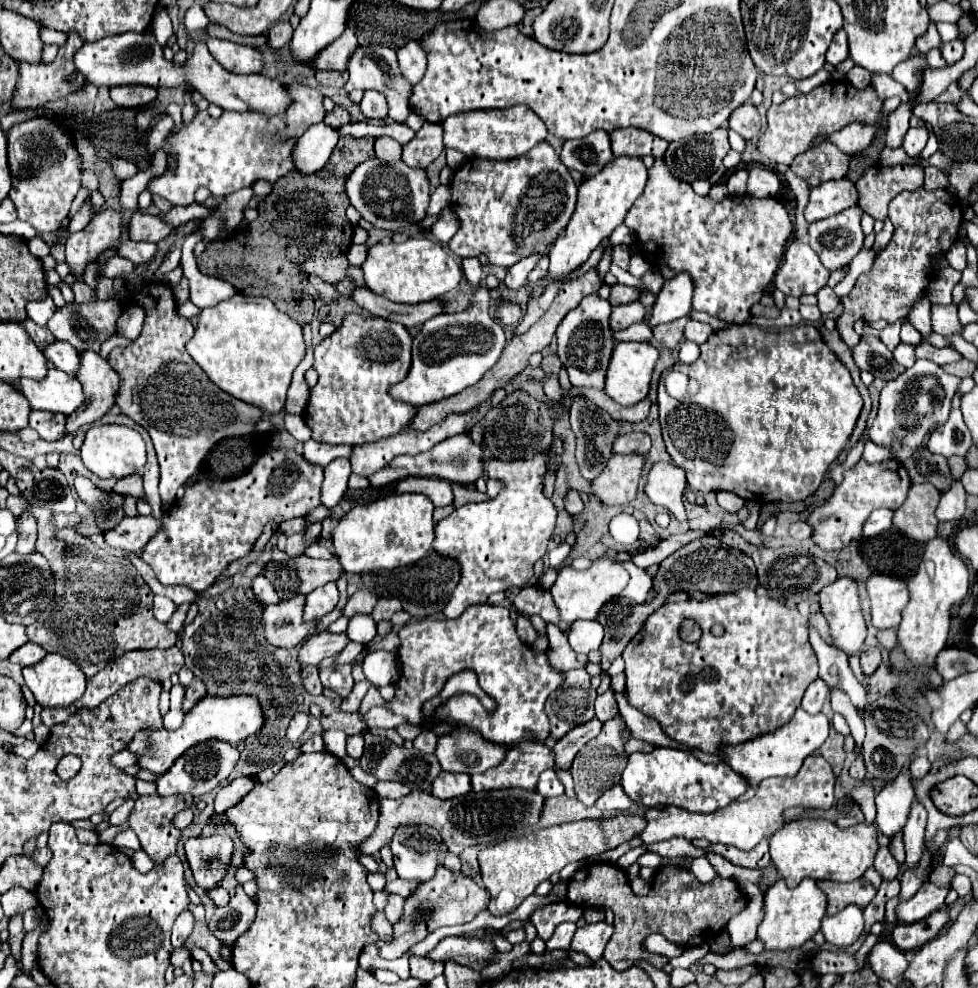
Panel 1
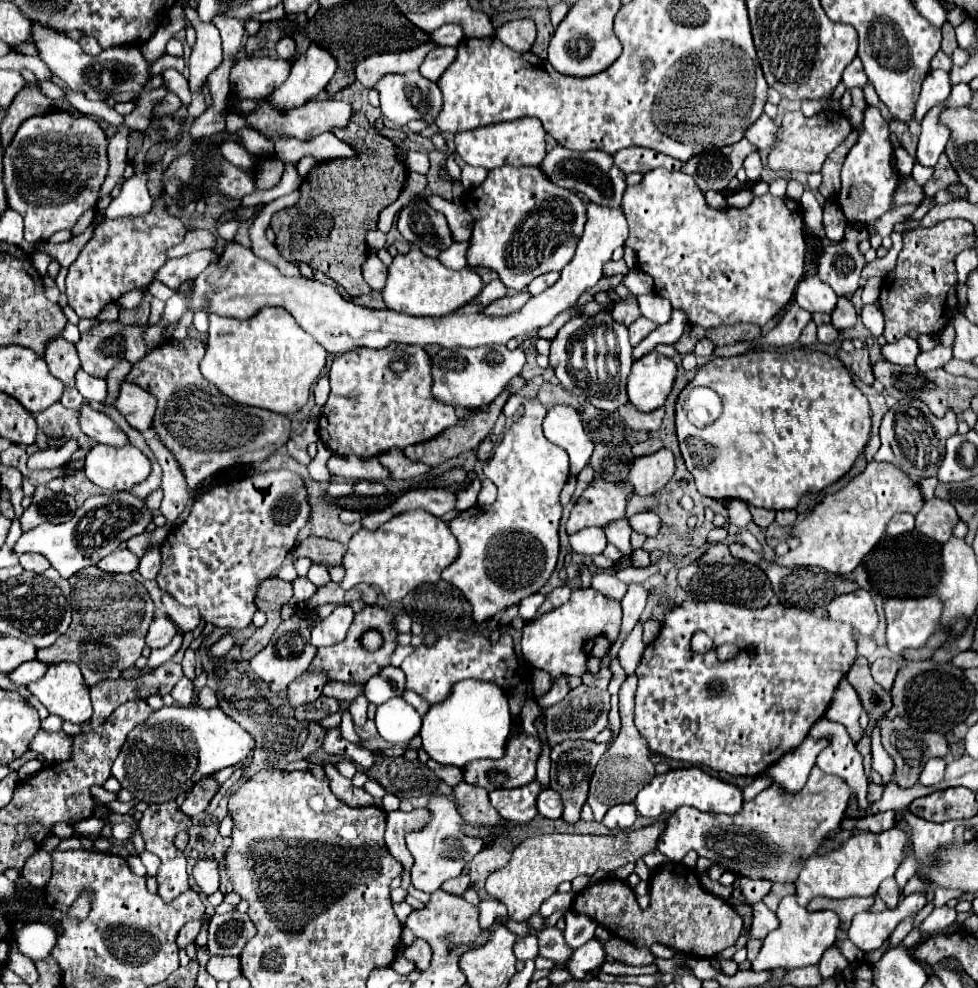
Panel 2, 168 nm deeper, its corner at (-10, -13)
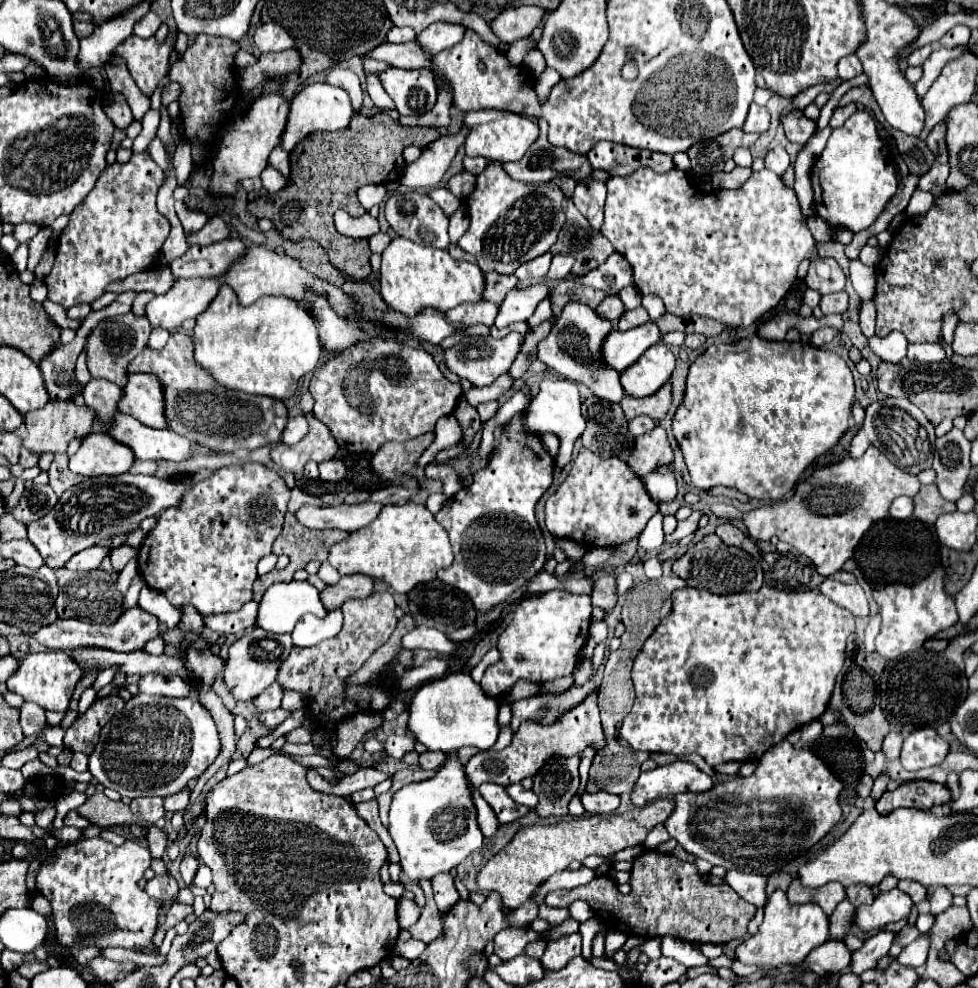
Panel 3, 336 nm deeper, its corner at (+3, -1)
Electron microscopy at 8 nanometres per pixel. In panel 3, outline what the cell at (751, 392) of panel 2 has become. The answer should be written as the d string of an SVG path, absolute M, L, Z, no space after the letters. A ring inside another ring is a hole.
M749 336L733 344L711 344L703 354L699 354L687 374L687 388L681 406L677 408L673 416L673 436L681 446L685 464L691 474L691 484L699 490L707 490L711 486L731 486L739 492L747 494L749 498L757 500L781 500L795 484L795 480L823 454L827 454L831 448L837 446L841 436L849 430L851 424L851 406L855 402L855 386L853 386L853 374L845 360L841 360L837 354L817 348L813 344L803 342L769 342L759 336Z

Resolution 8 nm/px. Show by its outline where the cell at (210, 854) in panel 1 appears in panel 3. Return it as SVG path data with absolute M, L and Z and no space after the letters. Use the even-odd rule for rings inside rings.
M185 856L185 858L181 860L181 878L185 880L187 886L191 886L191 880L193 880L193 876L195 876L197 868L199 868L199 860L197 860L195 856Z

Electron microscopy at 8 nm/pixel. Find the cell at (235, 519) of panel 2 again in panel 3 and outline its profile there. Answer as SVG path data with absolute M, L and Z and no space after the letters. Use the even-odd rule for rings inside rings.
M259 462L225 466L207 480L195 482L193 488L183 494L179 506L161 512L157 526L145 536L139 548L139 574L143 574L143 580L151 588L163 592L175 606L193 604L203 616L237 612L253 598L251 588L257 580L257 562L271 554L271 542L283 528L287 504L289 488L279 472Z

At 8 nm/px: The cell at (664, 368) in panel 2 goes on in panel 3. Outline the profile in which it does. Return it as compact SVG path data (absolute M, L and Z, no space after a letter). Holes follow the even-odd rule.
M655 344L645 350L633 368L625 368L621 372L623 390L633 398L645 398L655 394L671 376L675 368L675 354L665 344Z

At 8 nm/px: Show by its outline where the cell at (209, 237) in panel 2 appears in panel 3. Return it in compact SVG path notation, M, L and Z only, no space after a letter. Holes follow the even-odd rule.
M211 218L201 230L197 232L187 232L185 234L187 244L211 244L211 242L219 242L229 238L229 226L221 220L221 218Z

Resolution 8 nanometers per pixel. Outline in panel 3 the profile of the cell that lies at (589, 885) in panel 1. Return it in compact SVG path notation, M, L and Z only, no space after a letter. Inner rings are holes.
M647 850L635 858L631 870L631 892L623 896L611 876L597 876L585 886L571 890L555 890L545 898L547 906L567 908L575 900L585 900L607 930L621 930L629 936L673 936L687 942L725 944L747 934L747 922L753 918L753 904L733 892L729 884L705 884L691 862L683 862L673 854Z

